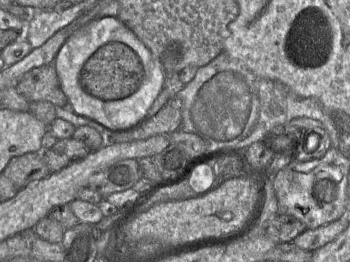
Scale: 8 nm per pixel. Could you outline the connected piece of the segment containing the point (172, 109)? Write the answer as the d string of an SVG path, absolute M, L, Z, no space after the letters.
M177 97L171 99L142 128L131 132L117 132L108 138L109 142L125 143L145 140L156 135L170 135L181 127L182 115L180 101Z

